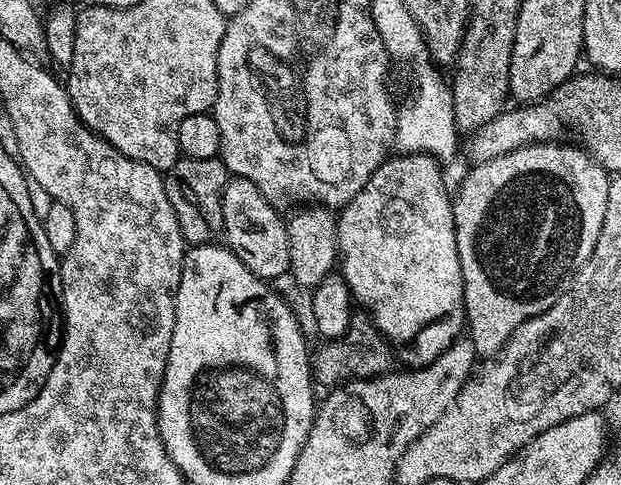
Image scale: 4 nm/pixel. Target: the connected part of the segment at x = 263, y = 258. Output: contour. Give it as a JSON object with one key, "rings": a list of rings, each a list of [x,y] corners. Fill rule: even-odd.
{"rings":[[[230,176],[229,182],[223,187],[223,241],[231,252],[240,259],[256,277],[266,283],[271,283],[279,275],[288,273],[291,263],[291,251],[287,247],[286,218],[280,217],[278,206],[272,205],[251,183],[251,179]]]}

